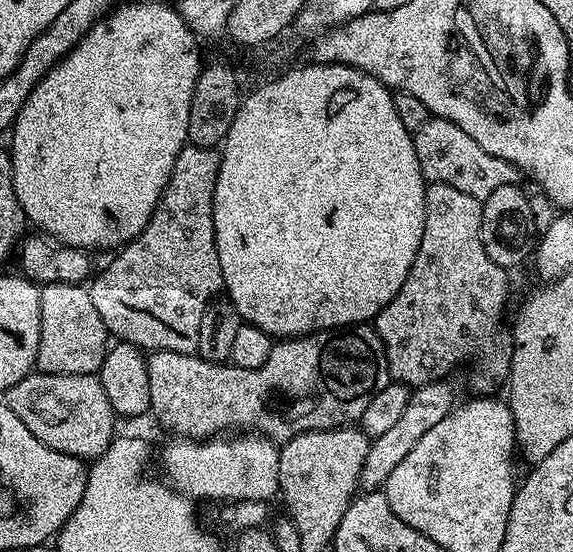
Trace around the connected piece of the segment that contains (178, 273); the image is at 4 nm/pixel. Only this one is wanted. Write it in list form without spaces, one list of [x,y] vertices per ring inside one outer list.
[[[193,145],[182,147],[172,165],[168,185],[154,206],[146,228],[131,243],[121,248],[115,254],[118,256],[99,275],[97,272],[89,280],[92,306],[96,308],[96,313],[100,313],[100,321],[104,321],[107,332],[115,340],[140,347],[146,353],[175,351],[193,355],[197,352],[200,317],[204,317],[204,309],[214,302],[224,287],[214,228],[214,194],[221,160],[222,156],[215,148]]]

